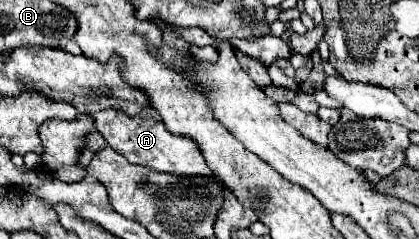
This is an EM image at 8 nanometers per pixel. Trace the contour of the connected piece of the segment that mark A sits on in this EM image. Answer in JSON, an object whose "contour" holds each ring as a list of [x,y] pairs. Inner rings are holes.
{"contour":[[[145,108],[135,118],[129,118],[121,110],[101,110],[91,116],[95,118],[97,130],[107,140],[107,144],[119,154],[123,154],[131,164],[145,166],[155,172],[175,174],[179,178],[217,178],[215,172],[207,168],[207,162],[203,160],[199,146],[193,140],[187,140],[187,136],[171,136],[163,120],[159,120],[159,114],[151,112],[151,108]]]}

